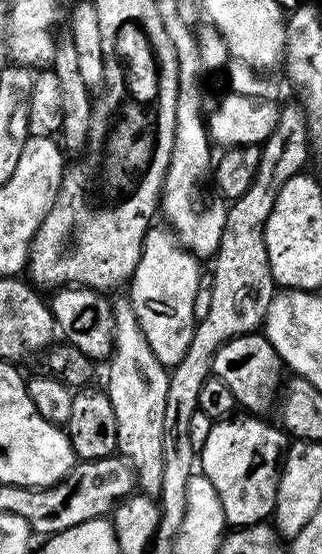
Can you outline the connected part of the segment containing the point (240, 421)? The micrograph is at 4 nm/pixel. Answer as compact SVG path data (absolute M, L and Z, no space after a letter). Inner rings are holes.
M256 415L220 419L208 429L204 446L198 449L198 469L214 483L222 503L225 522L232 527L247 527L267 522L276 511L276 492L285 448L285 434L267 425ZM236 417L236 418L235 418ZM233 420L233 421L232 421Z

